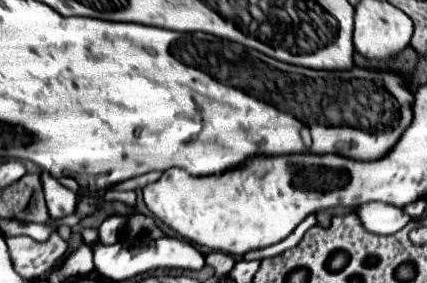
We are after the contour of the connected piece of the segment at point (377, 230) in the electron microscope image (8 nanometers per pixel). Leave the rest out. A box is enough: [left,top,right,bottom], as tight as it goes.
[357,204,411,234]

